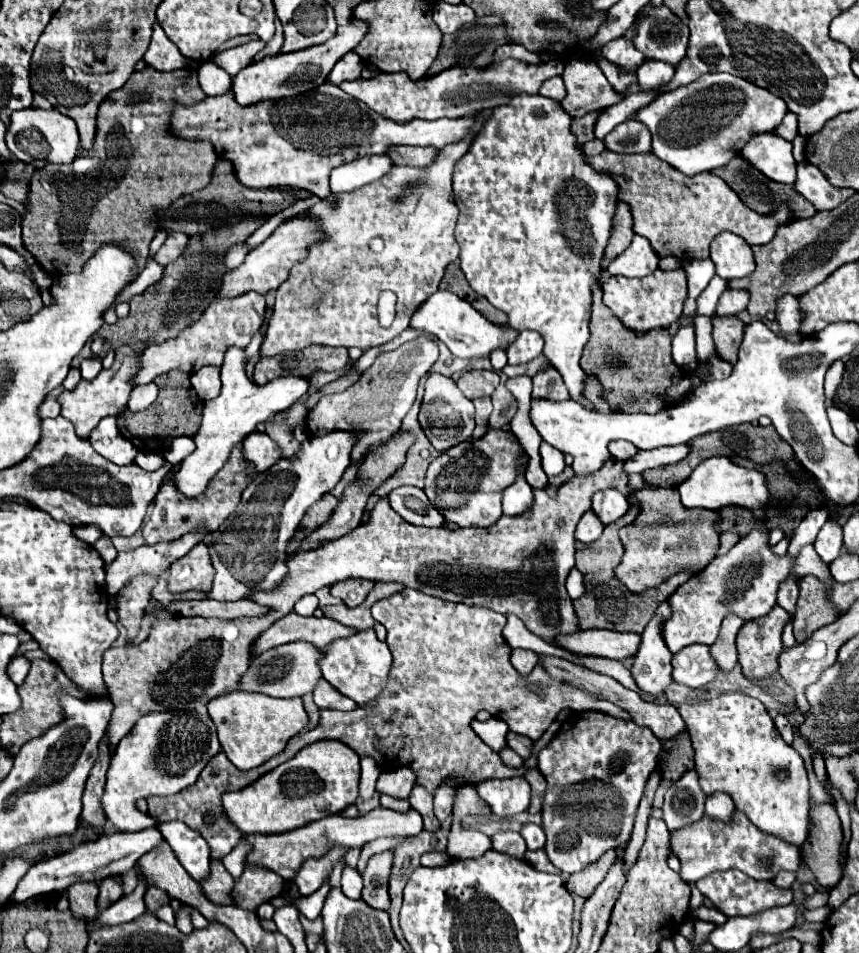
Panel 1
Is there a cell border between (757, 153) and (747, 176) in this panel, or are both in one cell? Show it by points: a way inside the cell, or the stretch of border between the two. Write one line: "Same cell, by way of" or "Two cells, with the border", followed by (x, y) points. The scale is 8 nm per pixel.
Two cells, with the border (739, 154), (741, 154), (743, 159), (747, 160), (747, 163), (750, 163), (769, 179), (777, 183), (794, 184)

